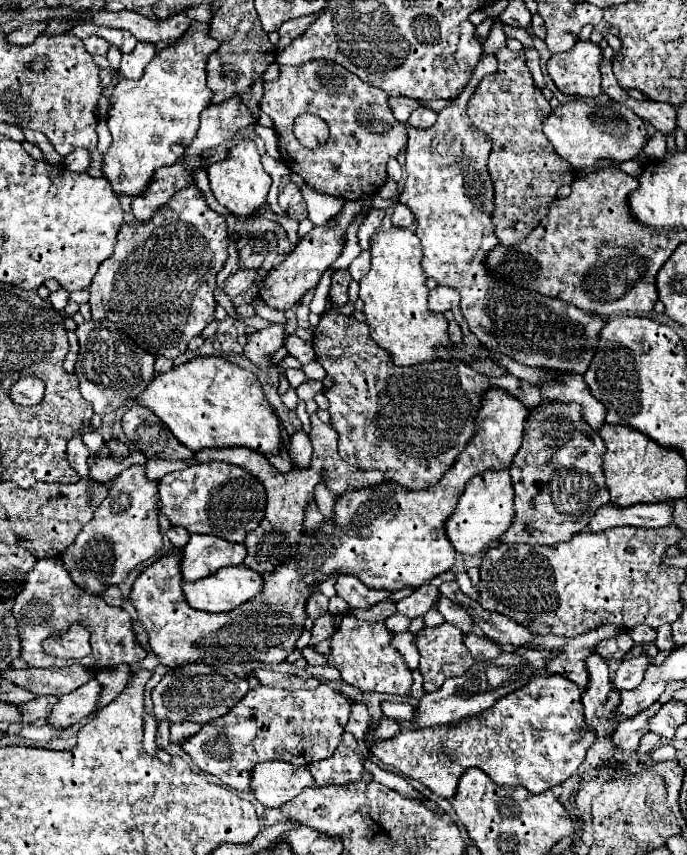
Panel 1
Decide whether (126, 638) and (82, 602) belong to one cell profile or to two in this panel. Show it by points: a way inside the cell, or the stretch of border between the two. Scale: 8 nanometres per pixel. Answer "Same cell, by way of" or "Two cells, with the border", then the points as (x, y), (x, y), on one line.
Same cell, by way of (129, 637), (124, 631), (101, 604)

